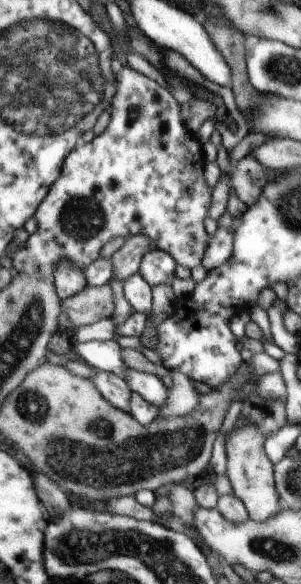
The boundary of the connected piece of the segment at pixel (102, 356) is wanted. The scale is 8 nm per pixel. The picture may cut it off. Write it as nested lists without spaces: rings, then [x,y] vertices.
[[[117,341],[73,342],[72,345],[81,361],[93,370],[114,373],[120,378],[126,376],[128,369],[122,359],[122,347]]]

